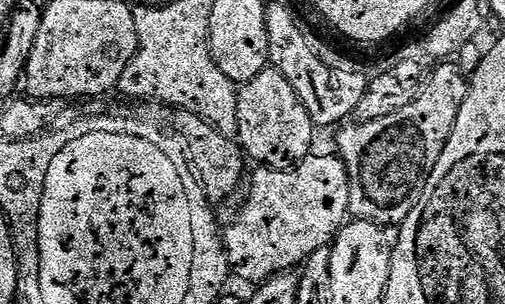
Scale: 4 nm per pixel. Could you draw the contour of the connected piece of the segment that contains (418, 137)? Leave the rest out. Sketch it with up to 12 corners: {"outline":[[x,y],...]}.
{"outline":[[441,61],[401,111],[339,131],[353,219],[396,228],[469,79]]}

